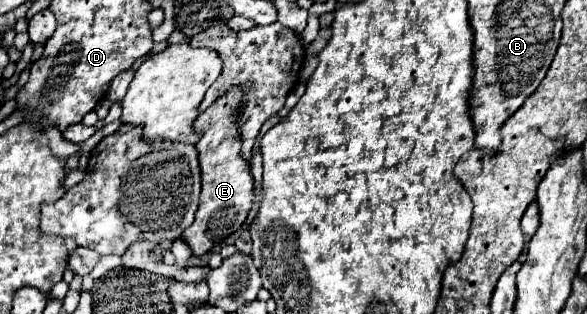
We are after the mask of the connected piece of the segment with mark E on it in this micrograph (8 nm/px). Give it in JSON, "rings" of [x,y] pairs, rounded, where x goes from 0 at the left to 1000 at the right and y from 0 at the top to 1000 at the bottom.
{"rings":[[[397,283],[387,309],[376,309],[366,334],[359,334],[349,360],[336,373],[329,392],[332,417],[342,430],[336,449],[339,481],[339,532],[342,532],[342,640],[336,666],[336,691],[329,717],[322,717],[308,761],[322,780],[332,818],[353,812],[366,780],[373,780],[390,742],[407,729],[428,666],[431,646],[431,564],[424,551],[424,519],[411,506],[411,449],[404,436],[404,347],[411,328],[411,290]]]}

